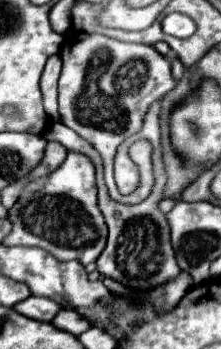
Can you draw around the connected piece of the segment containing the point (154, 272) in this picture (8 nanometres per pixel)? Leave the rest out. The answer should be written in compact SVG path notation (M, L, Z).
M62 122L50 124L42 132L42 136L48 142L60 142L66 150L72 150L72 152L88 156L92 160L94 168L96 168L98 208L104 214L104 220L108 224L108 240L106 240L106 246L104 246L102 254L96 260L98 272L102 276L110 276L110 278L114 278L114 280L118 280L118 282L122 282L122 284L126 284L130 288L140 288L140 290L154 288L156 284L164 284L170 278L174 278L180 272L180 268L176 264L174 250L170 246L170 236L168 236L170 228L168 228L166 216L158 210L158 202L162 200L162 190L164 190L164 184L166 184L162 158L158 158L154 162L154 180L156 182L154 182L154 188L152 188L150 196L144 202L140 202L140 204L120 204L120 202L110 198L108 188L104 184L104 178L102 178L102 160L98 158L98 152L84 138L74 134L74 130L70 130Z

